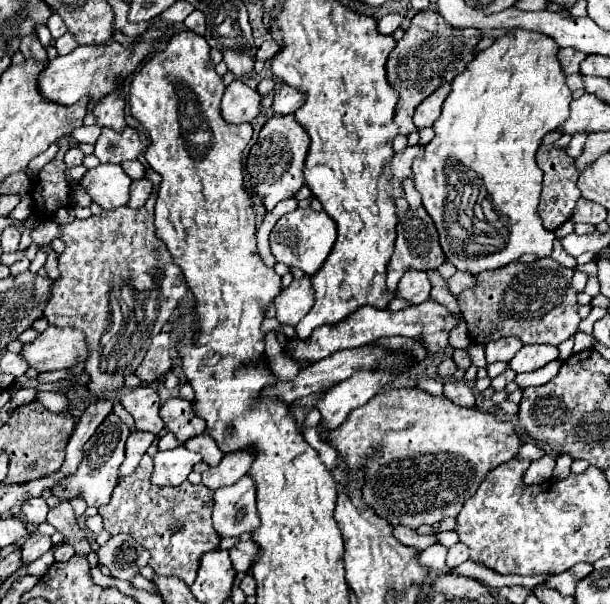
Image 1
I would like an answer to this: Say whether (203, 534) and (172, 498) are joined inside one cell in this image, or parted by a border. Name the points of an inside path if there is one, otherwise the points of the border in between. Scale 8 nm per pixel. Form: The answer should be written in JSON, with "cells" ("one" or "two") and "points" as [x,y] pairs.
{"cells":"one","points":[[189,518]]}

